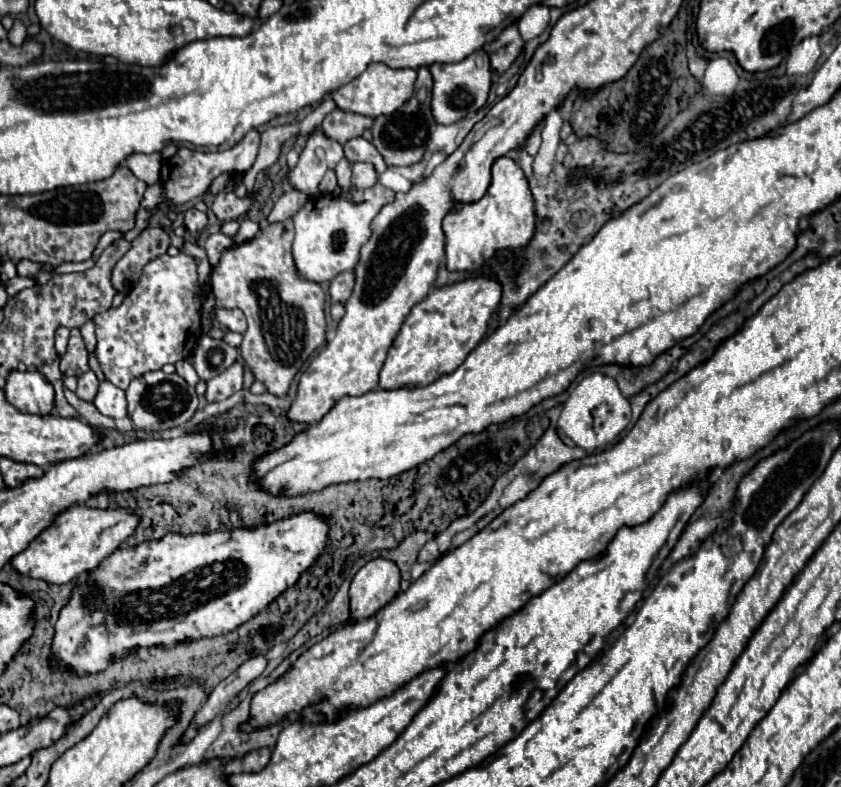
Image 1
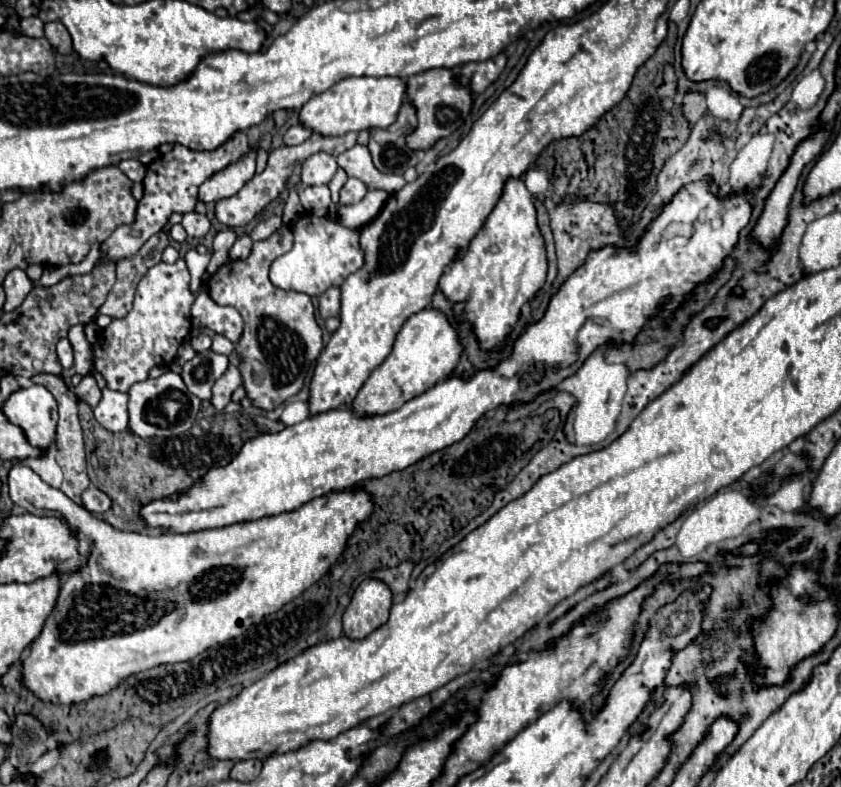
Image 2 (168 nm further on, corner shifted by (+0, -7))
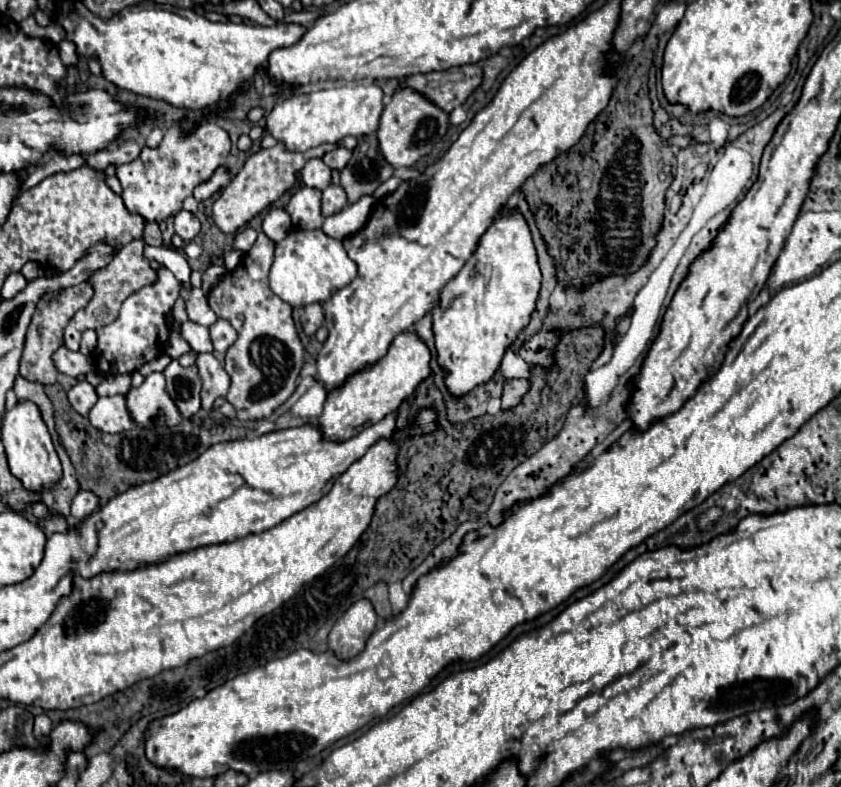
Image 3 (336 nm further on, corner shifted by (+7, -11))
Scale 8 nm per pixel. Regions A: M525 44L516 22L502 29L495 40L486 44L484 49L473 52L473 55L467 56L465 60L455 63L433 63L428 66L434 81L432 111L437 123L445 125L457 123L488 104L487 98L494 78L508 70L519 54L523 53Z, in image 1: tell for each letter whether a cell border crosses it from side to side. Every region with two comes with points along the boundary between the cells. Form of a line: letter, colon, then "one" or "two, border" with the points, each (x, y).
A: two, border (484, 49), (490, 59), (490, 71), (493, 78)

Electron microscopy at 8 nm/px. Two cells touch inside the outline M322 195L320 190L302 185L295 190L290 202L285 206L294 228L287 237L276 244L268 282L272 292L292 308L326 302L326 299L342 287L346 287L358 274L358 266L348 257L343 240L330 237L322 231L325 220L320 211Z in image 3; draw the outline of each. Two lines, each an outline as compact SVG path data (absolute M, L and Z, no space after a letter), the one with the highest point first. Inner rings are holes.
M302 185L295 190L290 202L285 206L295 228L303 230L322 229L325 216L320 211L322 205L320 190Z
M293 228L287 237L279 241L275 257L269 269L269 287L282 301L292 308L326 302L336 291L346 287L358 274L358 266L348 257L343 240L330 237L322 229L303 230Z

